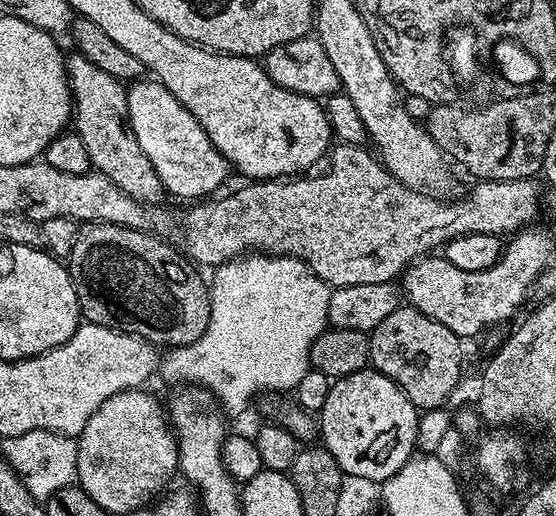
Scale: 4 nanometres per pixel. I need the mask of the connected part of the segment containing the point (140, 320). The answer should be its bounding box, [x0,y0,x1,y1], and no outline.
[66,219,212,347]

